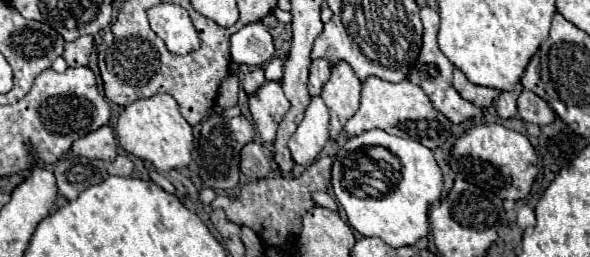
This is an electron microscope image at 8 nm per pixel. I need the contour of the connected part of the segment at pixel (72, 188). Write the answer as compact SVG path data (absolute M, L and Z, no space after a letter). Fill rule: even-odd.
M67 153L53 167L53 173L57 177L57 189L69 201L77 199L83 189L97 185L111 175L129 177L133 171L135 165L127 155L117 155L115 161L93 161Z

